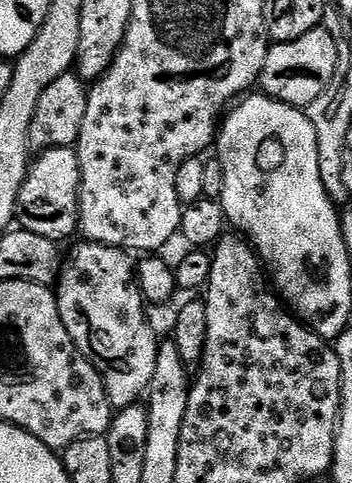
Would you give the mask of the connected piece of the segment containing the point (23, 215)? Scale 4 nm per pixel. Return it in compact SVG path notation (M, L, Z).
M57 146L51 150L43 150L31 161L30 170L26 173L24 184L20 188L20 196L16 196L17 225L28 232L36 232L36 236L44 236L48 240L62 244L65 238L78 234L78 189L80 188L80 168L78 155L69 146Z

